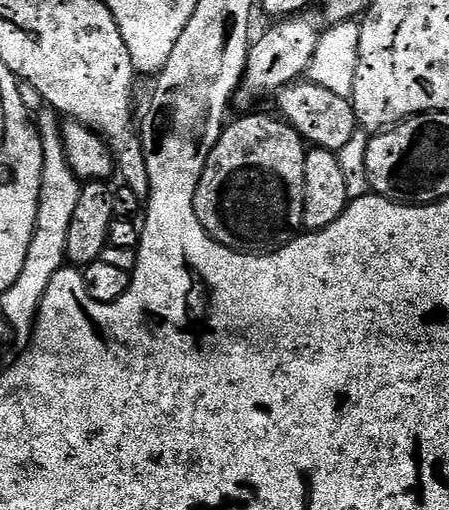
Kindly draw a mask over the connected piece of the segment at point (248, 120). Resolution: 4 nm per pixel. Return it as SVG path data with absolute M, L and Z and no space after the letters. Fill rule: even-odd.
M247 114L236 122L231 120L224 125L213 152L209 152L209 160L201 172L195 193L197 220L210 238L233 250L258 255L274 252L287 245L296 232L304 229L305 160L308 147L290 122L272 114Z

